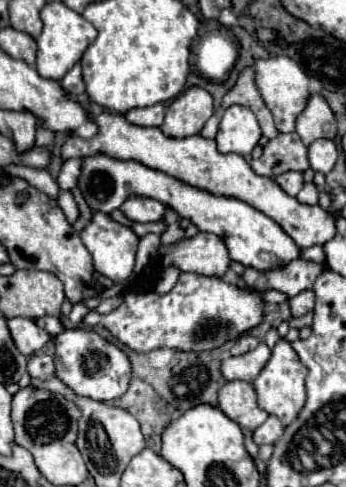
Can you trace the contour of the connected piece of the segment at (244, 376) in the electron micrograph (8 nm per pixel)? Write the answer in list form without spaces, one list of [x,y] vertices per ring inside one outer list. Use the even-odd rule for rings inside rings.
[[[260,341],[260,345],[254,351],[224,359],[220,371],[222,371],[222,377],[228,381],[242,379],[242,381],[252,383],[256,379],[256,375],[262,371],[262,367],[268,363],[268,359],[270,359],[270,349],[264,341]]]

